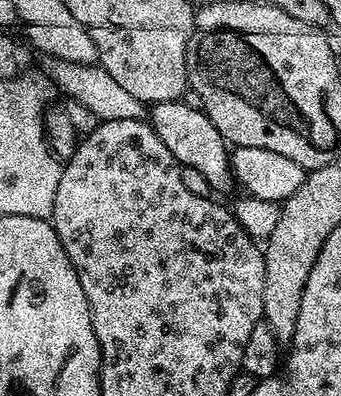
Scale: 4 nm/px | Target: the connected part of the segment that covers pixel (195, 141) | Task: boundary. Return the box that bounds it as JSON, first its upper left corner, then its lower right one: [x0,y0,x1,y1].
[151,99,235,194]

